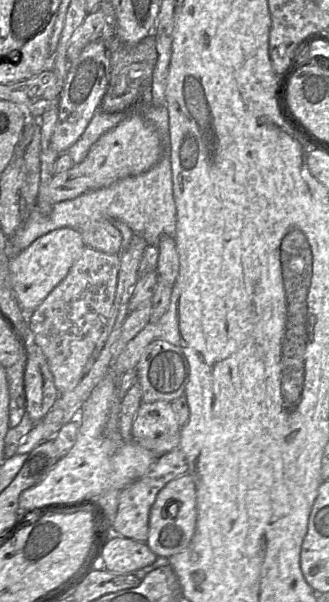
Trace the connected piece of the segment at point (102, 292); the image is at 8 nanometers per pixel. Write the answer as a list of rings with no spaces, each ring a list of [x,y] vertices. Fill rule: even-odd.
[[[86,247],[66,277],[29,313],[30,339],[43,351],[59,394],[71,391],[107,327],[118,283],[120,255]]]

